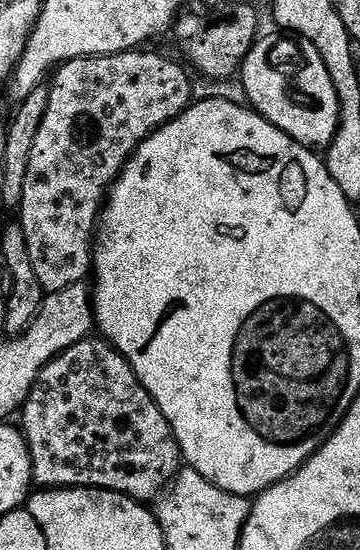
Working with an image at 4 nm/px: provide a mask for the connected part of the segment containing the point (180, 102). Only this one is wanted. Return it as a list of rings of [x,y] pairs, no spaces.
[[[152,49],[72,59],[61,63],[51,76],[46,113],[38,137],[34,137],[34,149],[30,149],[26,185],[18,208],[18,222],[30,245],[30,262],[45,292],[70,289],[70,285],[85,282],[93,274],[98,224],[112,184],[148,137],[179,117],[193,102],[189,72],[174,60],[148,50]]]

